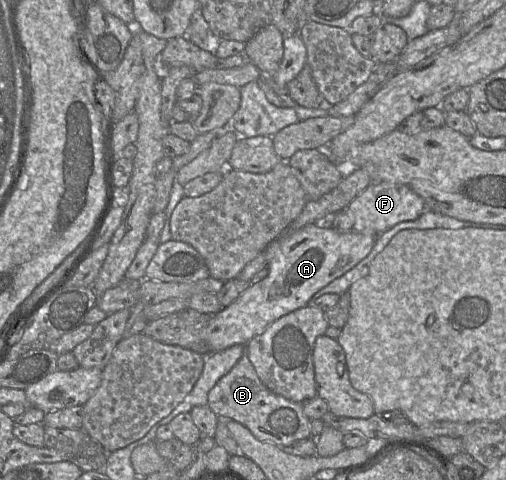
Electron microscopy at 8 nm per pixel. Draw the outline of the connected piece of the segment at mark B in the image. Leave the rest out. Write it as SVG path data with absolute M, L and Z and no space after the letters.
M246 354L210 390L207 406L218 418L236 421L249 429L258 440L279 447L312 436L311 420L304 414L302 403L292 402L270 391L260 380Z

